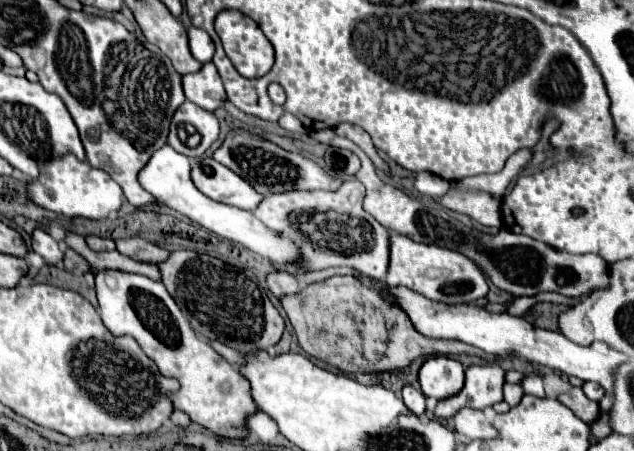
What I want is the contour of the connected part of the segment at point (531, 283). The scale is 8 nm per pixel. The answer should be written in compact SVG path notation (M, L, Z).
M358 148L358 156L362 160L362 168L358 170L356 178L366 186L366 198L364 198L366 212L370 212L390 232L408 236L414 242L450 248L454 252L468 256L490 278L490 282L496 288L506 290L512 296L560 292L568 298L580 298L582 294L590 290L606 288L612 284L608 264L600 256L596 254L576 256L568 252L558 252L556 248L550 248L548 244L542 244L522 234L514 234L510 230L500 230L498 234L486 234L476 228L470 228L462 224L458 218L450 216L446 210L436 208L432 204L426 206L420 200L406 196L400 188L384 184L376 174L376 166L360 148Z

